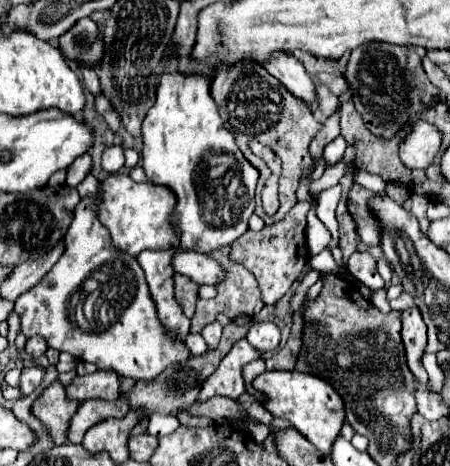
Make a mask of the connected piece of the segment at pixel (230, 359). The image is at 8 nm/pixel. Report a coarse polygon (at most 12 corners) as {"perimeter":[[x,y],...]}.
{"perimeter":[[240,339],[204,381],[198,403],[240,397],[242,367],[262,357]]}

